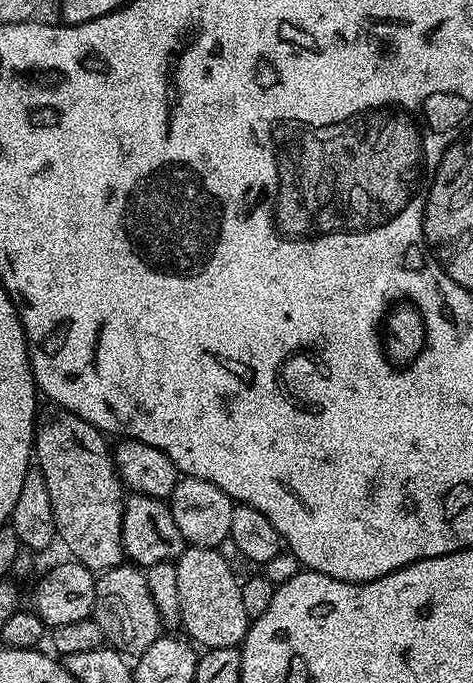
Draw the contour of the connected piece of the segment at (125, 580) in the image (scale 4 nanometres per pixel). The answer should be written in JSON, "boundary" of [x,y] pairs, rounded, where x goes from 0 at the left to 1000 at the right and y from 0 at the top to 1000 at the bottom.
{"boundary":[[[264,823],[203,843],[199,893],[190,906],[216,922],[222,939],[271,963],[292,963],[342,928],[342,909],[317,876],[317,858],[294,830]]]}

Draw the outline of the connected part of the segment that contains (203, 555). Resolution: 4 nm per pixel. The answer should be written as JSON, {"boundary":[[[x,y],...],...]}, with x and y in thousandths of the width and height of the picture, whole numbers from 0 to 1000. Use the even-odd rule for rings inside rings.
{"boundary":[[[391,801],[389,810],[368,821],[376,835],[376,881],[381,883],[381,914],[391,919],[395,930],[425,950],[495,949],[514,944],[516,931],[524,925],[529,912],[520,892],[512,889],[510,851],[499,849],[482,820],[469,807],[457,802]]]}

